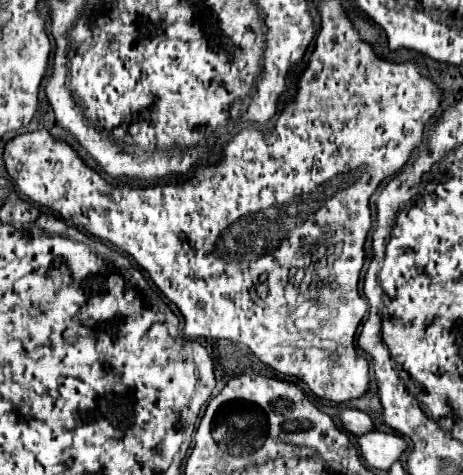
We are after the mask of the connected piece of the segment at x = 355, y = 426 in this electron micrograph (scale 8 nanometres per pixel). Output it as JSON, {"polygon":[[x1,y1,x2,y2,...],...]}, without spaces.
{"polygon":[[340,409,340,419,346,431,354,433,356,437,360,437,362,433,368,433,374,429,374,423,370,419,370,415,358,411,358,409]]}

